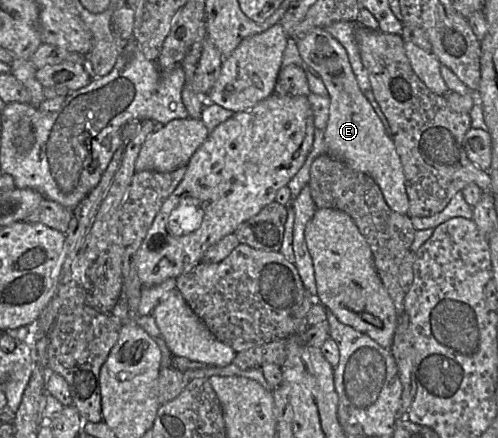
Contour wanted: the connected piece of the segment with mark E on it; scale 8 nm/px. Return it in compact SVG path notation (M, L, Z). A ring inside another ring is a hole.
M314 28L295 41L302 60L319 75L328 92L330 105L324 132L325 153L370 176L380 188L386 204L393 211L406 214L409 200L394 140L387 135L383 123L362 93L345 48L325 28Z

